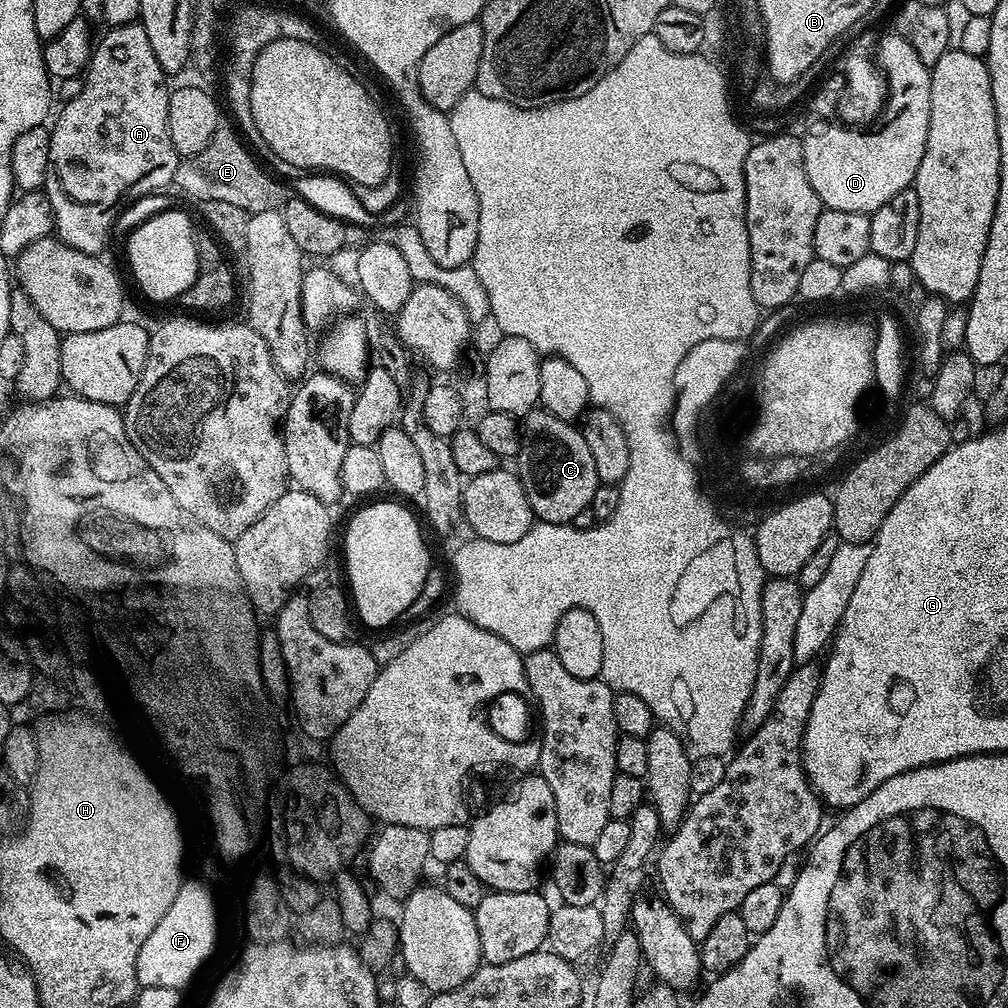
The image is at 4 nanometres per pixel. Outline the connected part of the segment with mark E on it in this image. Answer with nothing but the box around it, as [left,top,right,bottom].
[175,131,290,214]

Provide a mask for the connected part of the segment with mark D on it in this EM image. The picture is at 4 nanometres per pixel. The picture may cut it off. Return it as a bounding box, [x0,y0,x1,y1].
[802,36,932,214]

